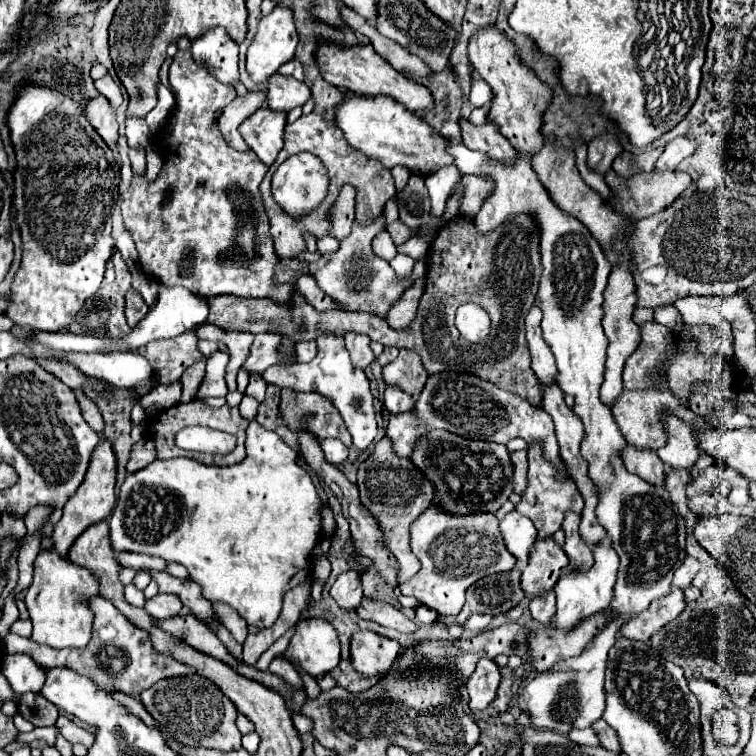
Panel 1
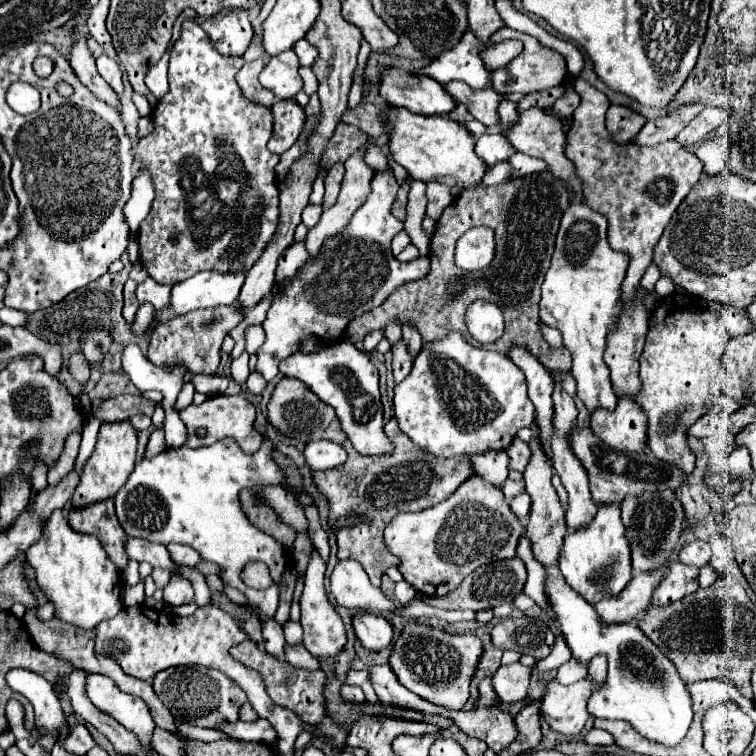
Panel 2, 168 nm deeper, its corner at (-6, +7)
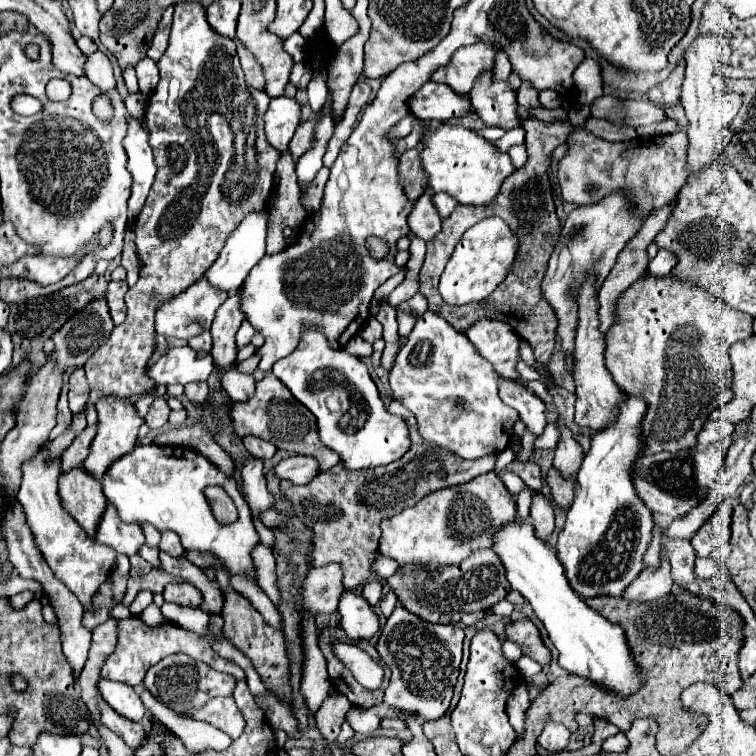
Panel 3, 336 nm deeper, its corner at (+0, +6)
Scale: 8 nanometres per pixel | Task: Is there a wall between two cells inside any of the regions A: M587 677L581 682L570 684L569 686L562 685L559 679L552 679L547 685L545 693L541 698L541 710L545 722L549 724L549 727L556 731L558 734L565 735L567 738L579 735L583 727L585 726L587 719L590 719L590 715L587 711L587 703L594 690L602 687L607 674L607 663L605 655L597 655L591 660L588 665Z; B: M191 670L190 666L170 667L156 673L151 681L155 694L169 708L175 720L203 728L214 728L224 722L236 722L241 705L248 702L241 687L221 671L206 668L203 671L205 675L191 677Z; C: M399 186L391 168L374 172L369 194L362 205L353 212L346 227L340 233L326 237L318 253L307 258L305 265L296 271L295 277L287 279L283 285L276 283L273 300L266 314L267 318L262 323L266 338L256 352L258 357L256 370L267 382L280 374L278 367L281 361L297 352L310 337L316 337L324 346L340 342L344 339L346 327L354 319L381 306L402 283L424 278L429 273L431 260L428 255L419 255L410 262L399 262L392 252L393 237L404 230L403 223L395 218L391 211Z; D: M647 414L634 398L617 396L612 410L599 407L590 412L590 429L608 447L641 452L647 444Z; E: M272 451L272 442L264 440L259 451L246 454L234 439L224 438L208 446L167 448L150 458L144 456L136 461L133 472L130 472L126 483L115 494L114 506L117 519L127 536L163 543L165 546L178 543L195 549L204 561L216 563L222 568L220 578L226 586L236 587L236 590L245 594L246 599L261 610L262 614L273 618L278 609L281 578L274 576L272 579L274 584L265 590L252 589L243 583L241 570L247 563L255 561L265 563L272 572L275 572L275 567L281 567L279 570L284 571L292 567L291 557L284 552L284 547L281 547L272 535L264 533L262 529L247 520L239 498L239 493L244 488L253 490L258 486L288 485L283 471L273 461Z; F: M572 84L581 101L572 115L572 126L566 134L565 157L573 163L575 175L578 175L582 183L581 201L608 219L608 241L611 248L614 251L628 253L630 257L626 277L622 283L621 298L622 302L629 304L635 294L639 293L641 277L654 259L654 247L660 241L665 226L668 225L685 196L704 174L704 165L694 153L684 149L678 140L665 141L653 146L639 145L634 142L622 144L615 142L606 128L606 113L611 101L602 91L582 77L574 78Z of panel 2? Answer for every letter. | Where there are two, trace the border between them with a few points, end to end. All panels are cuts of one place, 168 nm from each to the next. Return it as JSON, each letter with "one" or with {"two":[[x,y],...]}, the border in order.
{"A":"one","B":"one","C":"one","D":"one","E":"one","F":"one"}

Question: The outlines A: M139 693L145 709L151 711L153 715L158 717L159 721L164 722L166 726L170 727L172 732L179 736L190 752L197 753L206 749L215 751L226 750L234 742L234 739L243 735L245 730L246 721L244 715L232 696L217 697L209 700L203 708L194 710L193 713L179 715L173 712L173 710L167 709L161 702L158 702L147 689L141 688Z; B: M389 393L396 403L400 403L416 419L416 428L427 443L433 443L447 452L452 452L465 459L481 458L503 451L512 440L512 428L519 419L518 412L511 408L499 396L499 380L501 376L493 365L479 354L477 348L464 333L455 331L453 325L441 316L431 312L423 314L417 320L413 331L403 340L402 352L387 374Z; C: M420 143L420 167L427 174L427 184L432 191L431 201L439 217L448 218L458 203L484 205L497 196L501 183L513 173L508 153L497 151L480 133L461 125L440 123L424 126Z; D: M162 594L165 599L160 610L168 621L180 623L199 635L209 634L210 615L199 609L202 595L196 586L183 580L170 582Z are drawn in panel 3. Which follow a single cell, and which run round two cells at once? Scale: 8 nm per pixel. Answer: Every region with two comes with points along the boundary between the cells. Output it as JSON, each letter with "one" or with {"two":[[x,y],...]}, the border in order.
{"A":{"two":[[189,715],[197,719],[209,721],[225,731],[233,739]]},"B":"one","C":{"two":[[432,193],[444,191],[457,203]]},"D":{"two":[[164,602],[181,605],[198,607]]}}

